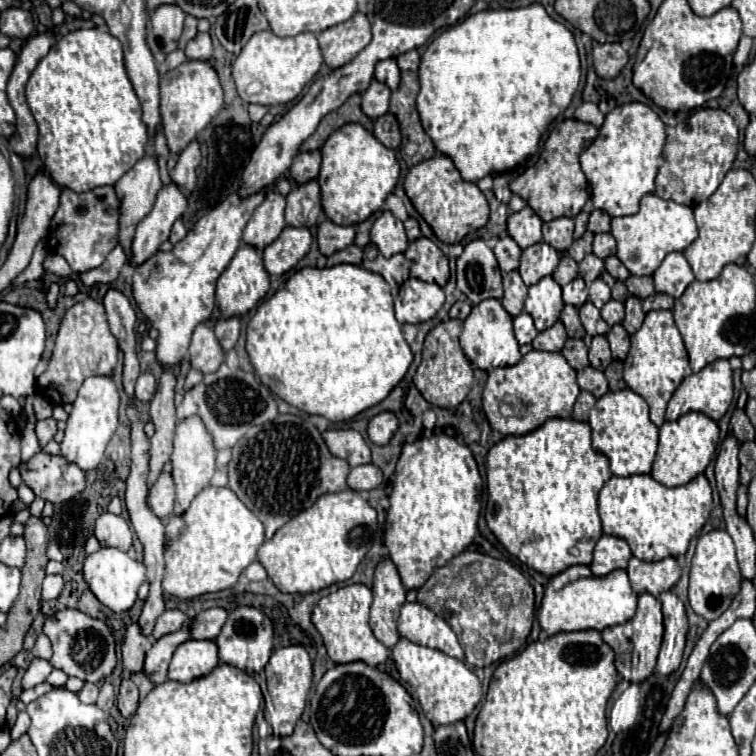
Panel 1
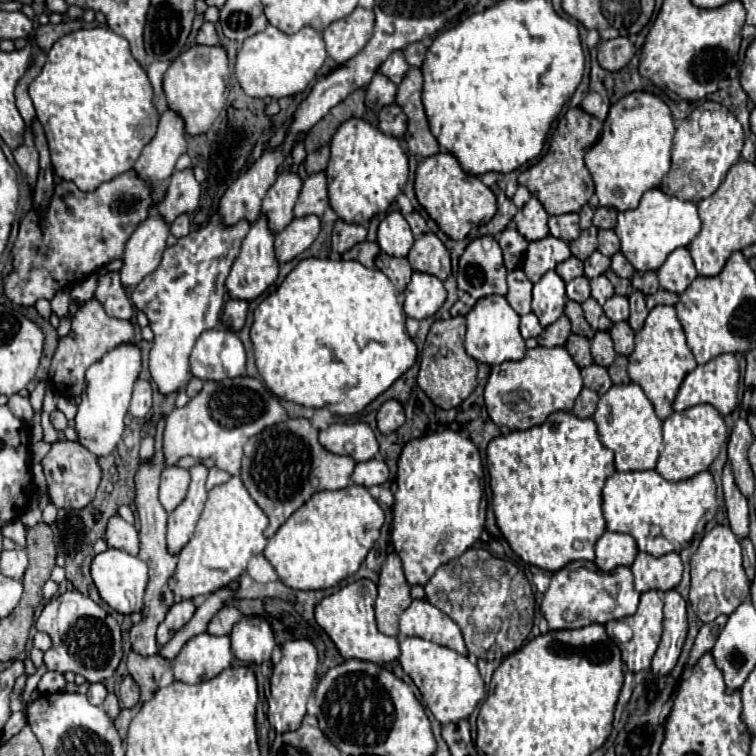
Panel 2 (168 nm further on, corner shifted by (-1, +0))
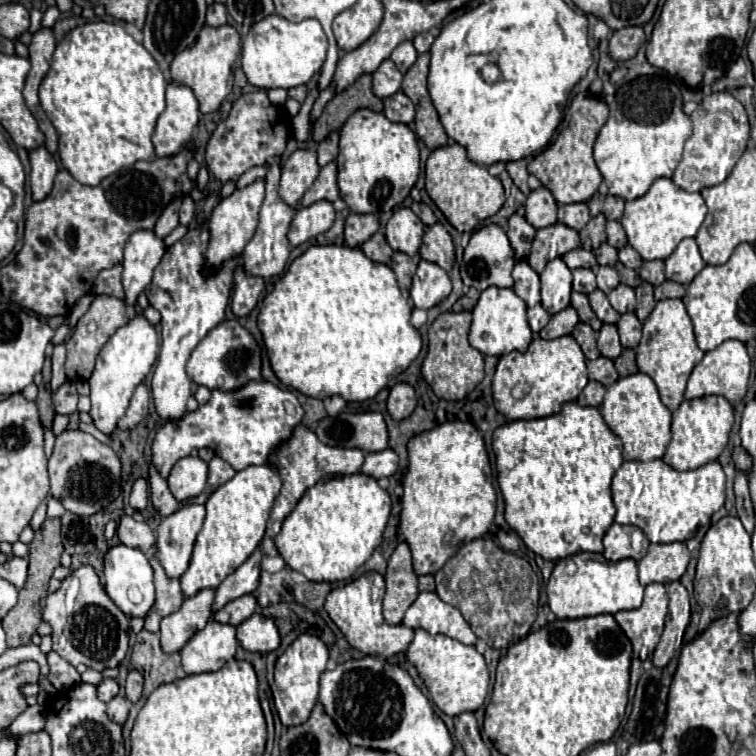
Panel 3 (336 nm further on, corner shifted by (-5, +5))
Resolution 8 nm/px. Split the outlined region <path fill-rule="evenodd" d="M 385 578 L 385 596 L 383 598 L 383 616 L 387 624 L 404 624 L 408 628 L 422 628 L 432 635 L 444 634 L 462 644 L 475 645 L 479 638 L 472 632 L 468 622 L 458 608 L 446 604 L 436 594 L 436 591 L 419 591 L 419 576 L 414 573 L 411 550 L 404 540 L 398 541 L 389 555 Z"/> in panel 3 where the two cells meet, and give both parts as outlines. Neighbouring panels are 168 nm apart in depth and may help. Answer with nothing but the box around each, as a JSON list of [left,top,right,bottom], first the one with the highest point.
[[383,540,419,624],[402,591,479,645]]

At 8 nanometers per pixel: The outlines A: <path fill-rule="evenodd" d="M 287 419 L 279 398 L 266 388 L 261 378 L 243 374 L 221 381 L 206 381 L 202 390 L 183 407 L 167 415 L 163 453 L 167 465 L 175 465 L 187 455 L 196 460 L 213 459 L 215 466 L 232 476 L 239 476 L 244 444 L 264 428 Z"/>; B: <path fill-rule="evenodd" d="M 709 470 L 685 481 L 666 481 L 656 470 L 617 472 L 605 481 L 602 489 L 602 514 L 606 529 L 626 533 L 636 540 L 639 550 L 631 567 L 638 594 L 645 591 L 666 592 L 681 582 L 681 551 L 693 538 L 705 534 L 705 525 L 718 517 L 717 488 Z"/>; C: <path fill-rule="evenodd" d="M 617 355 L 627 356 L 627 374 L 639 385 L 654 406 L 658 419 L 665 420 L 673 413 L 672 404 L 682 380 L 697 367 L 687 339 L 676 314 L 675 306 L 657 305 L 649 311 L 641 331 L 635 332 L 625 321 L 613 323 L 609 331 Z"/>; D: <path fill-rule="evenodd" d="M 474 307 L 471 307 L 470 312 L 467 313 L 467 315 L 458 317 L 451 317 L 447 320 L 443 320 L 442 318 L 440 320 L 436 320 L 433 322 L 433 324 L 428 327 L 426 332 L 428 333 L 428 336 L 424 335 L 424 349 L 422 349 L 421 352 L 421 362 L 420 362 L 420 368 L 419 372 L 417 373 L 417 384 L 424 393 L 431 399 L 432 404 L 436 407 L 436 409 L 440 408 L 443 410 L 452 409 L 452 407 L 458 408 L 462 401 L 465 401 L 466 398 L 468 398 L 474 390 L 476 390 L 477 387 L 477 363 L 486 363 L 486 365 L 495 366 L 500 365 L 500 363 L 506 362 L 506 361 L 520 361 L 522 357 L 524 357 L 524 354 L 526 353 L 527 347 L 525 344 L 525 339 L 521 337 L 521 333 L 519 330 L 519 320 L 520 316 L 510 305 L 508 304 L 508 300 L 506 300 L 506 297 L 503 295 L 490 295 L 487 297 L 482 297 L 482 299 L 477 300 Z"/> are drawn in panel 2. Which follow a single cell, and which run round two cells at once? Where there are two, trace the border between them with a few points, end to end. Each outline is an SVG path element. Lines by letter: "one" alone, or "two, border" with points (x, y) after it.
A: one
B: two, border (639, 552), (647, 552), (653, 556), (660, 556), (673, 551), (679, 554)
C: two, border (635, 332), (634, 346), (631, 353), (627, 356)
D: two, border (465, 317), (466, 329), (463, 346), (465, 352), (477, 362)

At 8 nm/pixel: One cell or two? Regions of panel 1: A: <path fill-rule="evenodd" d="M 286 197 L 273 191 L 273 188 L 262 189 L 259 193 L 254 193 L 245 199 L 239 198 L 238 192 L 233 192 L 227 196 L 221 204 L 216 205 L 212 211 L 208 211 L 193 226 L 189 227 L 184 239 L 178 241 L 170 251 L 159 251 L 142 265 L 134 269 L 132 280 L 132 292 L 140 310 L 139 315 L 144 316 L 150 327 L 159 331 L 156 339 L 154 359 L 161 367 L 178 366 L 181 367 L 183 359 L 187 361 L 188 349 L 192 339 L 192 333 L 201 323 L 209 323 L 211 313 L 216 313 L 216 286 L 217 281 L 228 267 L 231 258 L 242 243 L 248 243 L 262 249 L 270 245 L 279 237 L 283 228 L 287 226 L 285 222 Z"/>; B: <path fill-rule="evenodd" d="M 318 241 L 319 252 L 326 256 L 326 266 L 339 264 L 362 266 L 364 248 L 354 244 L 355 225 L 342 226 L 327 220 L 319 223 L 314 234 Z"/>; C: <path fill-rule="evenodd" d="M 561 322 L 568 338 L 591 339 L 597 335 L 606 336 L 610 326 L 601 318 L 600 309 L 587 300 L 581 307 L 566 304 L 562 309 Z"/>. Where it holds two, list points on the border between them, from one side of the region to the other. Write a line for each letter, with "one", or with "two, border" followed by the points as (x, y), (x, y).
A: two, border (268, 188), (242, 230), (241, 240), (243, 242)
B: two, border (353, 244), (351, 243), (341, 250), (337, 250), (326, 258)
C: two, border (578, 308), (580, 323), (584, 328), (587, 338)

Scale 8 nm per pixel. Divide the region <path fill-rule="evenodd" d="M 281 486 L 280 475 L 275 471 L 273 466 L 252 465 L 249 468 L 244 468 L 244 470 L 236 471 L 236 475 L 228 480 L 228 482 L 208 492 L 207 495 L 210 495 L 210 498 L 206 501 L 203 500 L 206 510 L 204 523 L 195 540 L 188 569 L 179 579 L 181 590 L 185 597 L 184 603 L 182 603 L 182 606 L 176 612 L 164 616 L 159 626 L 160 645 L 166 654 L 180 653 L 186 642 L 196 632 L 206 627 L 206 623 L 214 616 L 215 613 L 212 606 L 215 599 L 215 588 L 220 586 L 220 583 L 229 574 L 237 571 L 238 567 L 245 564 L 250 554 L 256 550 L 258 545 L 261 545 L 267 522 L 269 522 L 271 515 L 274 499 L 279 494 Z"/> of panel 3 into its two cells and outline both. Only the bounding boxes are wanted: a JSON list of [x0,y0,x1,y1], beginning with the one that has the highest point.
[[179,465,281,598],[159,588,215,654]]

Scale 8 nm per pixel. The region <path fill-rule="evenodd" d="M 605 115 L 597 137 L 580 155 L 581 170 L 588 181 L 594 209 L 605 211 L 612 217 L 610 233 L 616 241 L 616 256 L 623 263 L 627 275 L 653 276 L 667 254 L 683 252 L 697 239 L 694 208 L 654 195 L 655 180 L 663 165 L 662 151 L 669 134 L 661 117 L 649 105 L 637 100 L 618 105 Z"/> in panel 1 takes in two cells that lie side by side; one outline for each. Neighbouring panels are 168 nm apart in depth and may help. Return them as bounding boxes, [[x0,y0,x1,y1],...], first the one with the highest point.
[[580,102,669,218],[610,193,698,276]]

